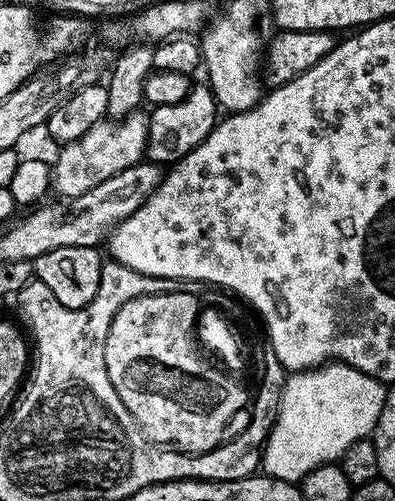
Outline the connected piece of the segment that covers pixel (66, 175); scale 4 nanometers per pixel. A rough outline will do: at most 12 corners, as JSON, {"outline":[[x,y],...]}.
{"outline":[[143,112],[105,119],[51,166],[60,199],[145,160]]}

